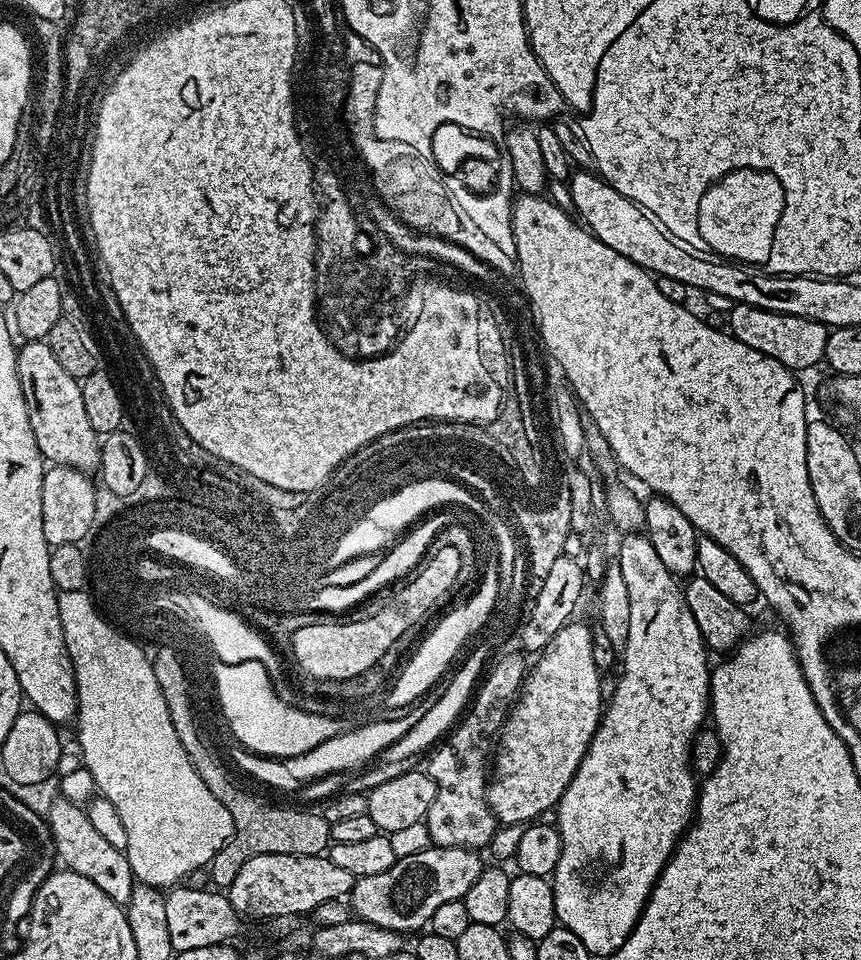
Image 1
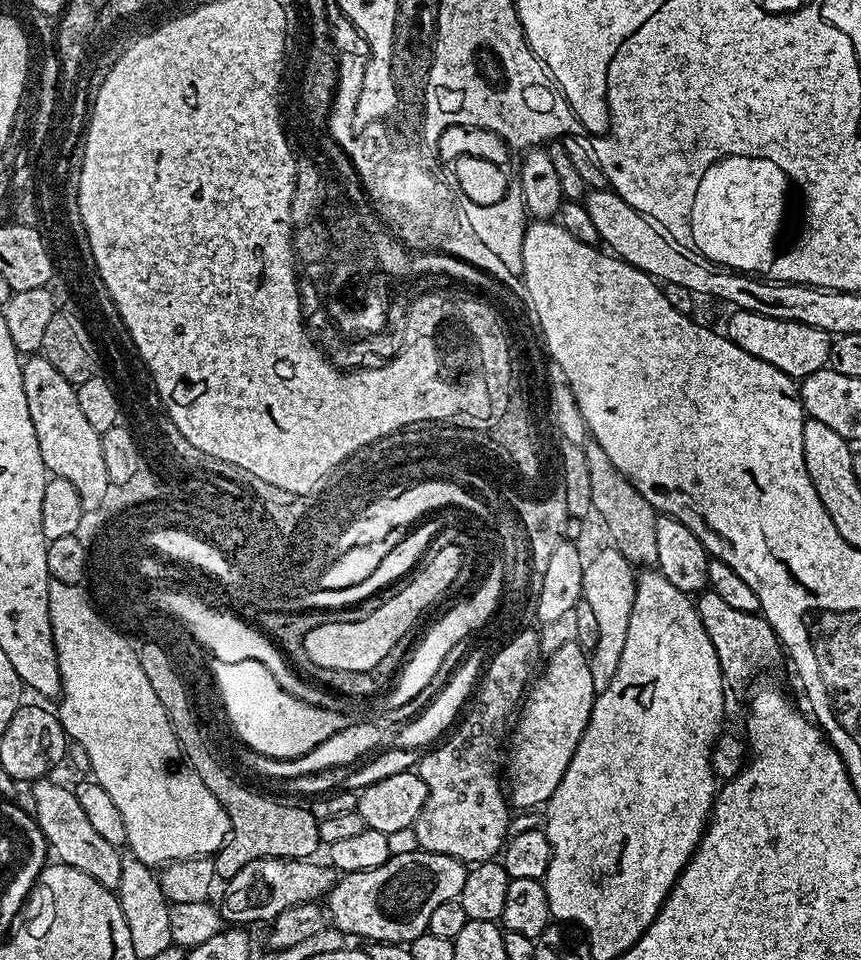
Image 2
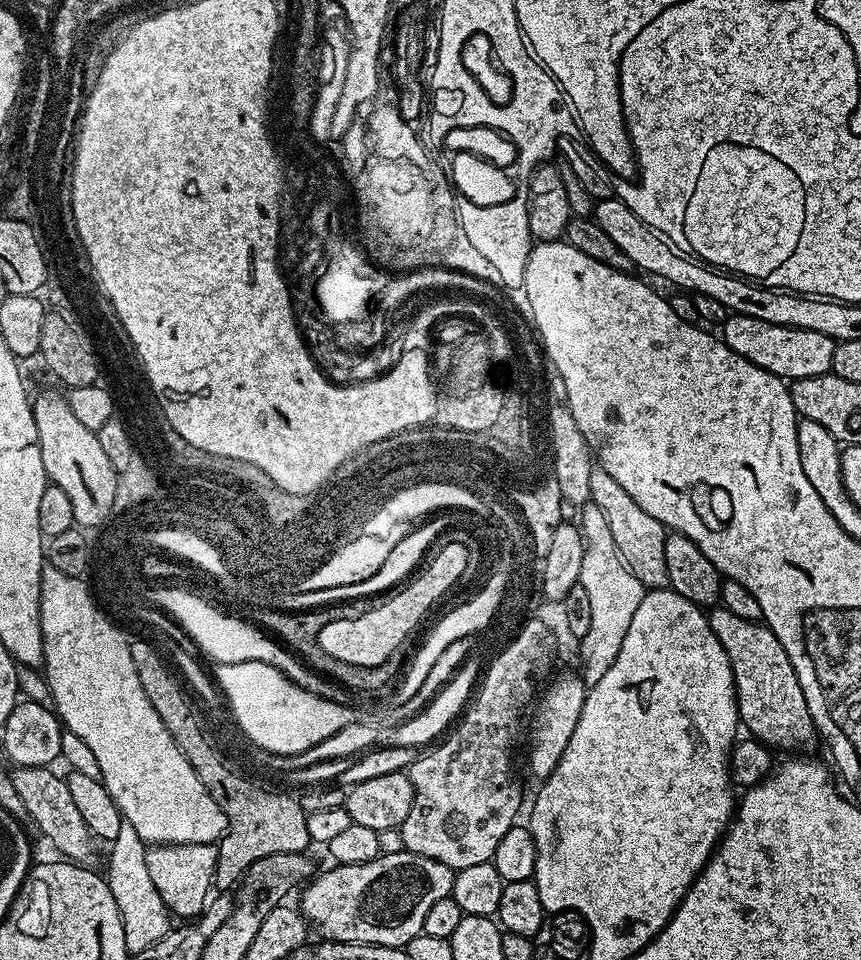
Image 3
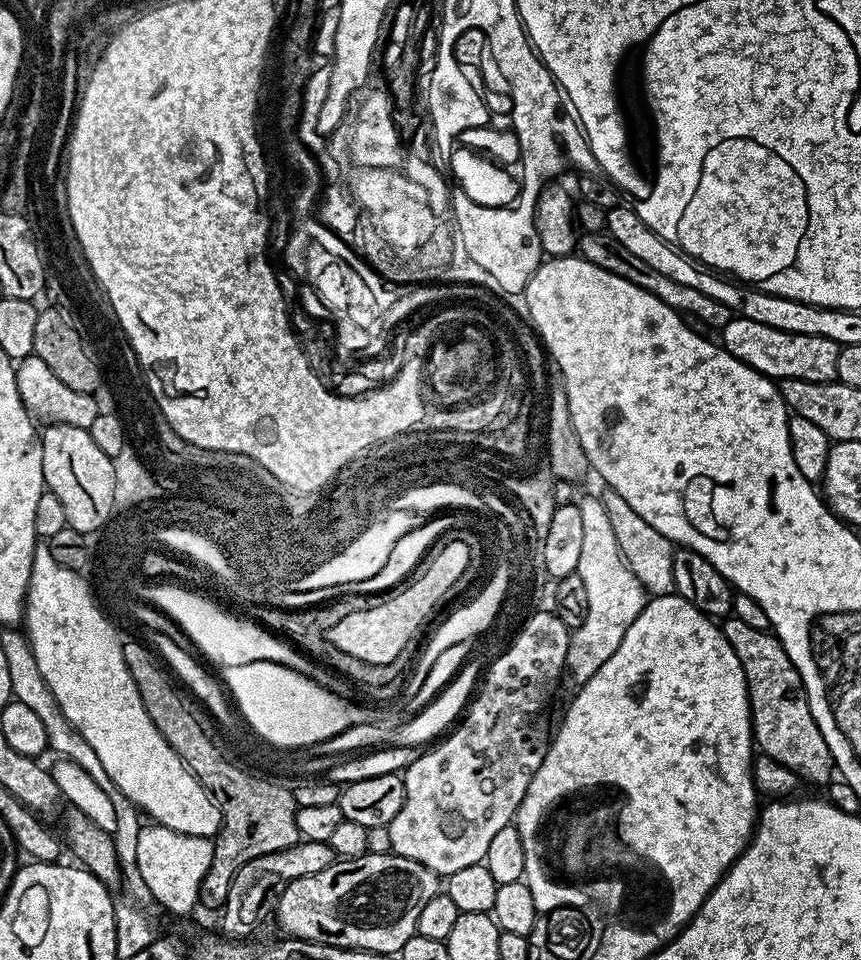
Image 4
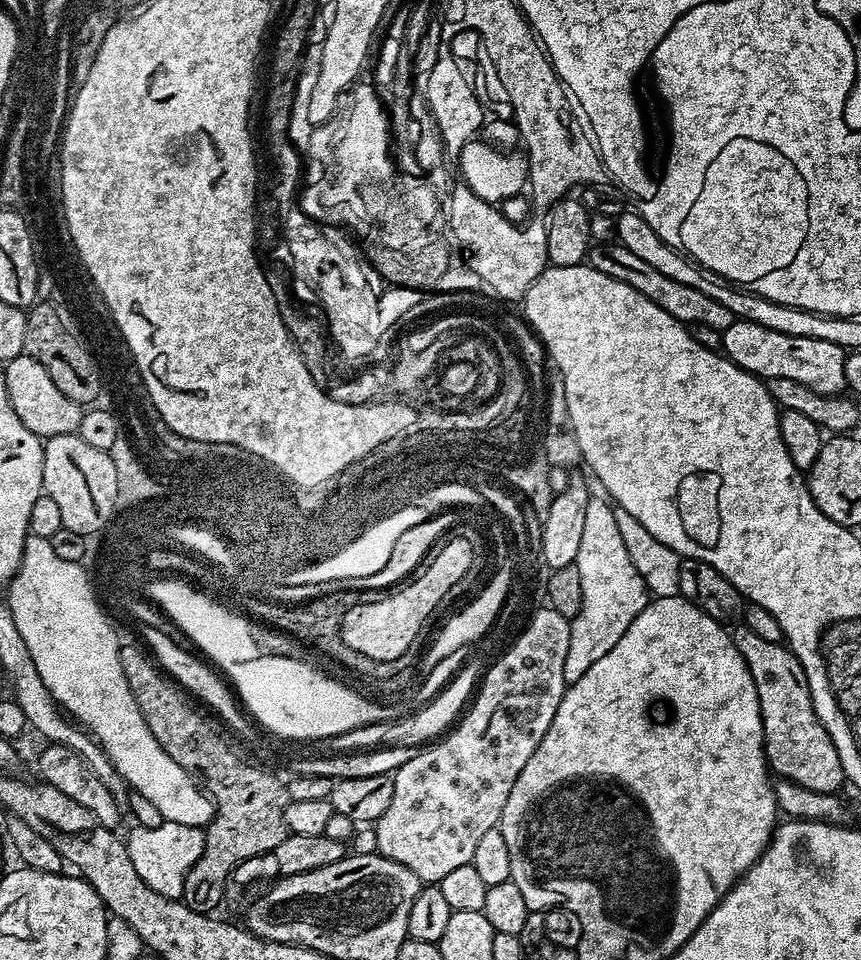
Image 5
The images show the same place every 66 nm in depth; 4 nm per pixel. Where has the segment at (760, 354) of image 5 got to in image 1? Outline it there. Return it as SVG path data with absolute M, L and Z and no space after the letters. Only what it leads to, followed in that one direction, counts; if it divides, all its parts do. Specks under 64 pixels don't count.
M733 303L732 311L727 313L726 320L733 336L746 342L746 346L754 346L754 350L762 350L762 354L782 362L782 366L787 368L812 368L824 359L826 338L830 329L827 324L810 320L807 316L790 316L787 312L771 312L749 304Z

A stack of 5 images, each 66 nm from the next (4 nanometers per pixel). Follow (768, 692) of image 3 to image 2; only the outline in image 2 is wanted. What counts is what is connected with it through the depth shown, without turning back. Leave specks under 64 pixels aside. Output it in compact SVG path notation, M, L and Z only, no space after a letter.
M705 590L695 597L698 618L702 618L702 626L706 626L706 634L710 634L710 642L714 642L714 650L718 654L720 669L724 675L724 683L729 689L740 692L748 684L748 679L763 668L772 668L782 660L782 649L776 632L763 615L746 610L734 610L727 602L722 602L718 594Z

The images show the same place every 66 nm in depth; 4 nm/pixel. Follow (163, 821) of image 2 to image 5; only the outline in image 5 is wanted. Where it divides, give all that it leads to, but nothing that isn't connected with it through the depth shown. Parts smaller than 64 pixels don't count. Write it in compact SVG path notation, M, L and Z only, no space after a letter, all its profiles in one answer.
M29 535L24 544L22 562L6 585L7 606L13 612L14 623L30 650L34 666L60 708L99 741L131 791L142 794L142 798L146 798L146 802L150 802L150 806L154 806L164 820L207 829L216 814L216 806L207 791L187 770L178 766L178 762L174 762L174 758L162 750L154 734L150 734L146 718L142 718L142 710L138 710L138 702L122 674L122 662L116 660L116 640L112 640L112 631L108 629L108 624L104 624L104 616L96 612L92 594L82 582L82 574L76 565L66 562L66 558L58 558L51 540Z

